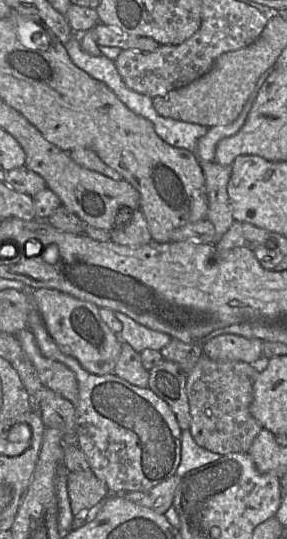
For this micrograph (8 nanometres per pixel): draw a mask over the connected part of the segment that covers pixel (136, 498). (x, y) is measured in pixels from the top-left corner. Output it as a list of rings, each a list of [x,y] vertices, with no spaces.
[[[174,474],[146,491],[121,493],[126,499],[158,514],[164,514],[173,503],[175,491],[181,478]]]

